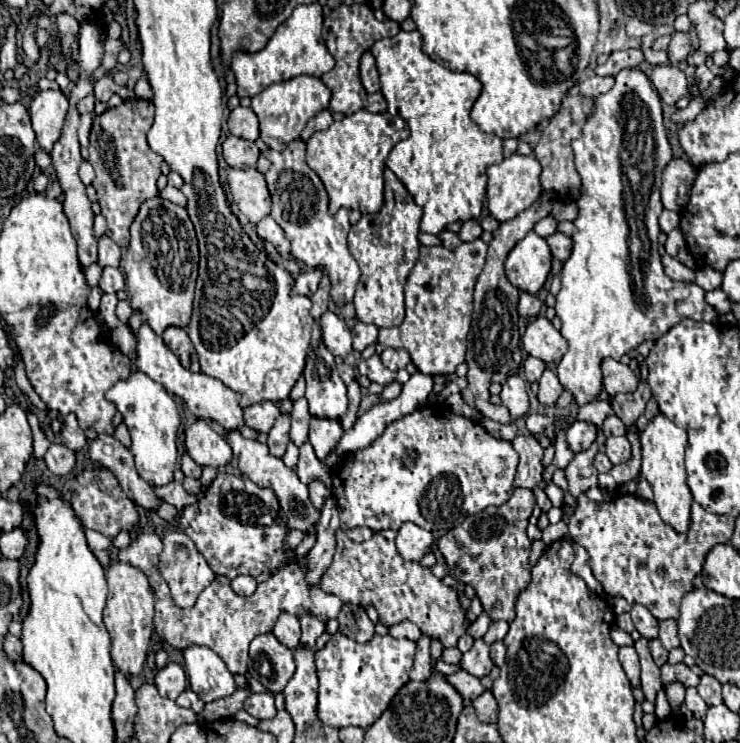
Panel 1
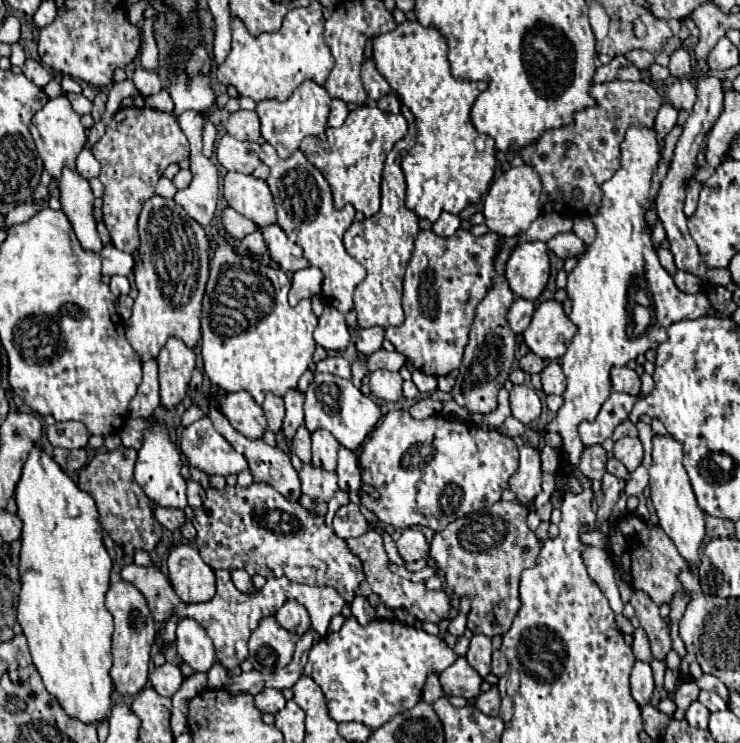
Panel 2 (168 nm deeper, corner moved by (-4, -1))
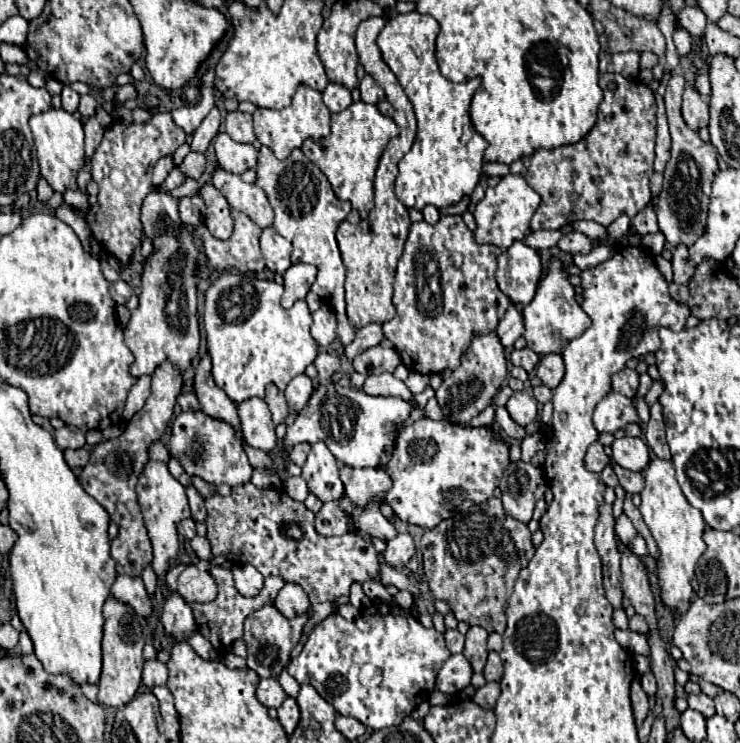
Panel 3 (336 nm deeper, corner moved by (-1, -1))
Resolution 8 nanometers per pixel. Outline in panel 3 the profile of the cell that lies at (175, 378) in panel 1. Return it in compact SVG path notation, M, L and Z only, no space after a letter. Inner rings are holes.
M246 399L238 405L238 415L242 419L242 435L250 447L270 453L276 447L276 425L272 423L270 409L264 399Z

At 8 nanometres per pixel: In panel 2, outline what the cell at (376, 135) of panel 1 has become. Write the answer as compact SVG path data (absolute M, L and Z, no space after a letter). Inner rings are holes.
M361 105L349 113L339 129L327 129L325 135L329 151L323 149L323 141L315 135L305 137L299 149L325 175L337 209L351 203L365 217L373 217L381 205L381 175L385 157L393 145L407 135L407 119L401 113L383 113L375 105Z

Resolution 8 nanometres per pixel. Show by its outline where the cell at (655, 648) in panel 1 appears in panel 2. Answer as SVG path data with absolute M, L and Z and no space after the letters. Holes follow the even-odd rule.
M653 659L653 661L651 661L651 669L653 669L655 685L657 685L657 689L661 689L661 687L663 687L663 675L665 675L667 665L665 665L663 661L659 661L659 659Z

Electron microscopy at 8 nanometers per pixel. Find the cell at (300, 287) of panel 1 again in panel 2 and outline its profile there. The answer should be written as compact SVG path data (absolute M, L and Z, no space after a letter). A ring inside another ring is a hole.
M307 267L293 275L289 291L291 305L297 305L301 299L313 297L317 293L321 293L321 271L317 271L317 267Z

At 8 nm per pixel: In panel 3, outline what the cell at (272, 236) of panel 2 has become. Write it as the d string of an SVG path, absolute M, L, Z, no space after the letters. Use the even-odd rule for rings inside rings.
M266 227L262 231L260 249L262 249L262 257L266 261L266 267L272 273L284 273L292 265L290 263L292 243L286 241L282 235L278 235L272 227Z

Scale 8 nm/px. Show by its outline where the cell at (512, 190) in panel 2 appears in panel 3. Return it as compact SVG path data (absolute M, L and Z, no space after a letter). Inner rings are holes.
M522 175L502 177L496 187L486 189L484 199L474 209L474 219L476 219L474 241L508 249L514 241L522 241L526 237L530 219L538 209L538 205L540 205L540 195L524 181Z

